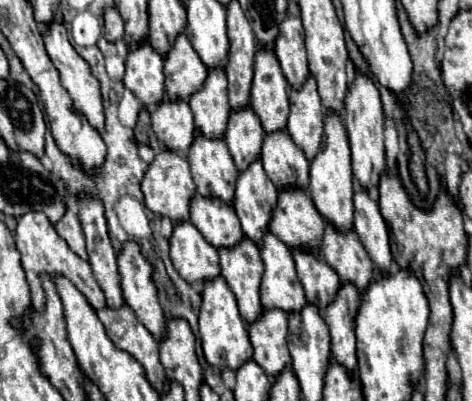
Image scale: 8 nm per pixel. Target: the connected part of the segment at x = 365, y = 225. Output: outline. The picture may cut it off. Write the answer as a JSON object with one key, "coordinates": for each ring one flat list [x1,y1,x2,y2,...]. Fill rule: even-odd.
{"coordinates":[[365,187,357,189,353,195,355,203,355,221,353,227,357,235,361,237,361,243,369,251,369,257,373,263,387,271,391,267,391,249,389,249,389,231,387,223,379,211,377,201,373,199,373,193]]}

